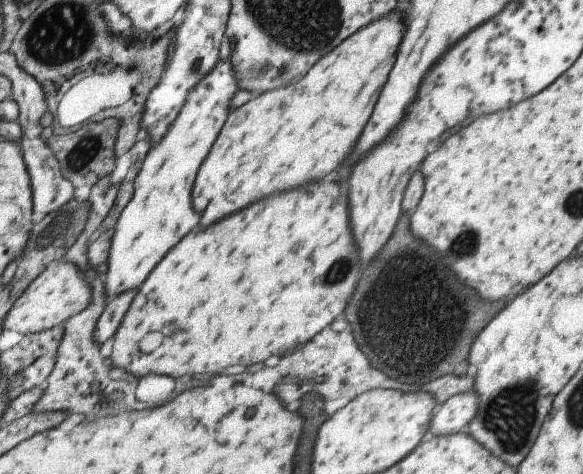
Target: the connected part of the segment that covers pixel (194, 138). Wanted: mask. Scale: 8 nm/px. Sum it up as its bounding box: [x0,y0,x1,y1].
[102,58,240,298]

